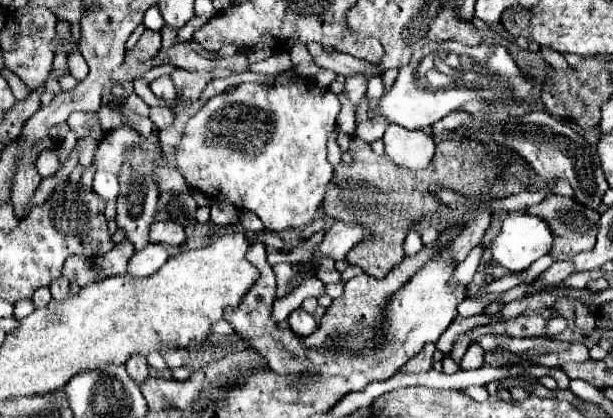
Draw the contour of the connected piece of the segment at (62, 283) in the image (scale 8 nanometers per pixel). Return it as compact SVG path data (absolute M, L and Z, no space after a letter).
M64 277L56 279L52 285L50 285L50 291L52 291L52 297L54 299L64 299L70 295L70 289L68 289L68 281Z

